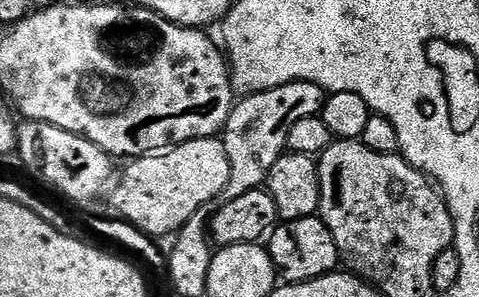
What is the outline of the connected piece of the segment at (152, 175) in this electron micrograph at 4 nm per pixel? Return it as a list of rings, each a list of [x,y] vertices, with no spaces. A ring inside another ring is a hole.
[[[203,137],[175,145],[173,149],[155,155],[138,157],[129,160],[123,166],[123,182],[120,189],[116,189],[114,204],[120,205],[123,213],[128,213],[128,218],[136,221],[136,225],[144,225],[144,229],[152,229],[158,239],[171,238],[180,232],[180,228],[195,213],[201,212],[215,197],[223,194],[226,183],[230,183],[232,160],[228,158],[228,151],[223,140],[216,137]]]

